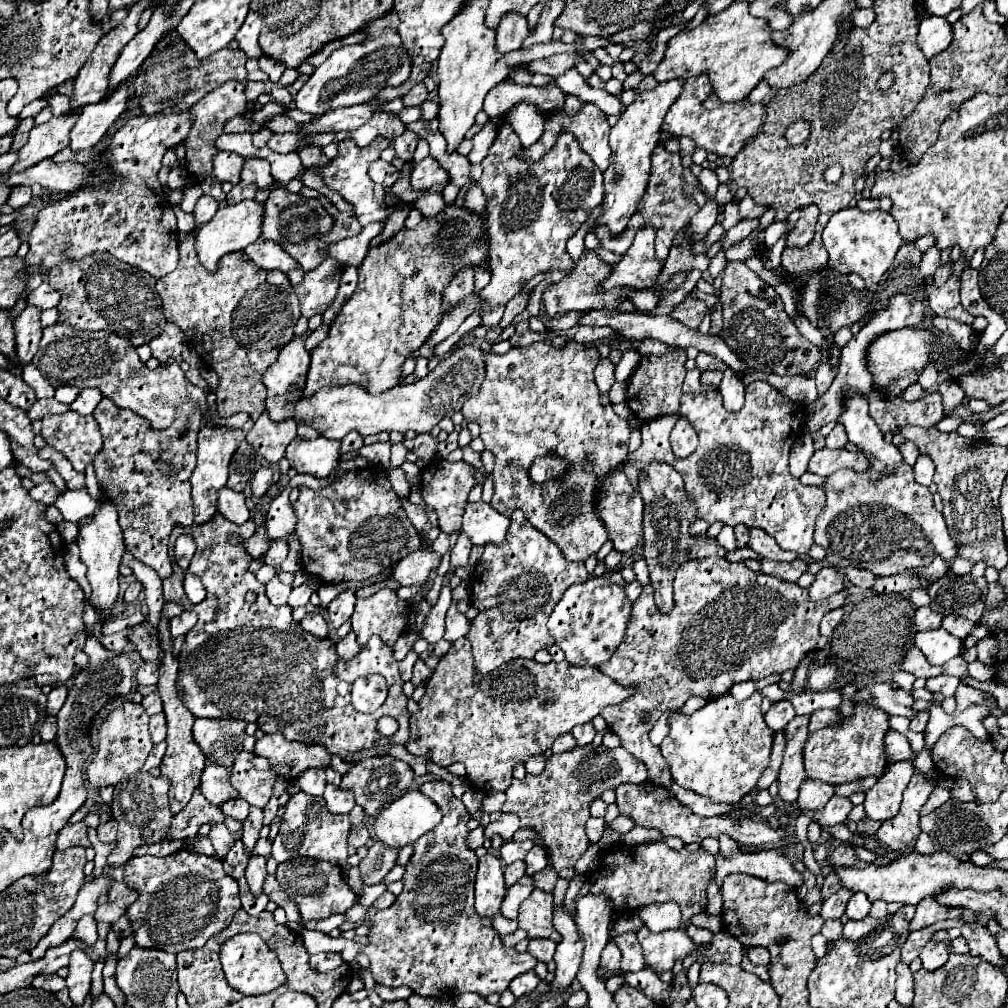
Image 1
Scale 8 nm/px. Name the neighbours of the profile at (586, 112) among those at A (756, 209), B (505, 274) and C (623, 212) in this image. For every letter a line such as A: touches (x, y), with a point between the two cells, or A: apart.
A: apart
B: touches (552, 145)
C: touches (610, 149)

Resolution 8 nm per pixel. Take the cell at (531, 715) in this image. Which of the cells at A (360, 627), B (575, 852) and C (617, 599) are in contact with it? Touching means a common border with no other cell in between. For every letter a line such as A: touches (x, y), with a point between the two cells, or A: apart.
A: apart
B: touches (509, 784)
C: touches (578, 665)

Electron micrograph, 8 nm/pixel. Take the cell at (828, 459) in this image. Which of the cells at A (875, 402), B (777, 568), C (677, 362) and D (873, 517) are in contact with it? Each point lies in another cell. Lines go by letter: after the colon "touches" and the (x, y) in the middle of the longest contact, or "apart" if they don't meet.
A: apart
B: apart
C: apart
D: touches (853, 469)

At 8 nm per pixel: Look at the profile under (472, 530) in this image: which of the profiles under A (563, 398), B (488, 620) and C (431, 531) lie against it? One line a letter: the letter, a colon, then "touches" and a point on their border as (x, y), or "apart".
A: touches (498, 511)
B: touches (503, 538)
C: apart

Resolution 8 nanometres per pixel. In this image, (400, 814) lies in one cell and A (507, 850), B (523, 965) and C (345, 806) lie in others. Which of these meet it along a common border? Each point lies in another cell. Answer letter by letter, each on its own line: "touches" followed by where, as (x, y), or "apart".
A: apart
B: touches (437, 807)
C: apart

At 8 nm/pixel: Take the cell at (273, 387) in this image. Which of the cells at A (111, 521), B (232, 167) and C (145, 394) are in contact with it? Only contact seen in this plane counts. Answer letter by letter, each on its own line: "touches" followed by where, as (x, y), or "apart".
A: apart
B: apart
C: apart

